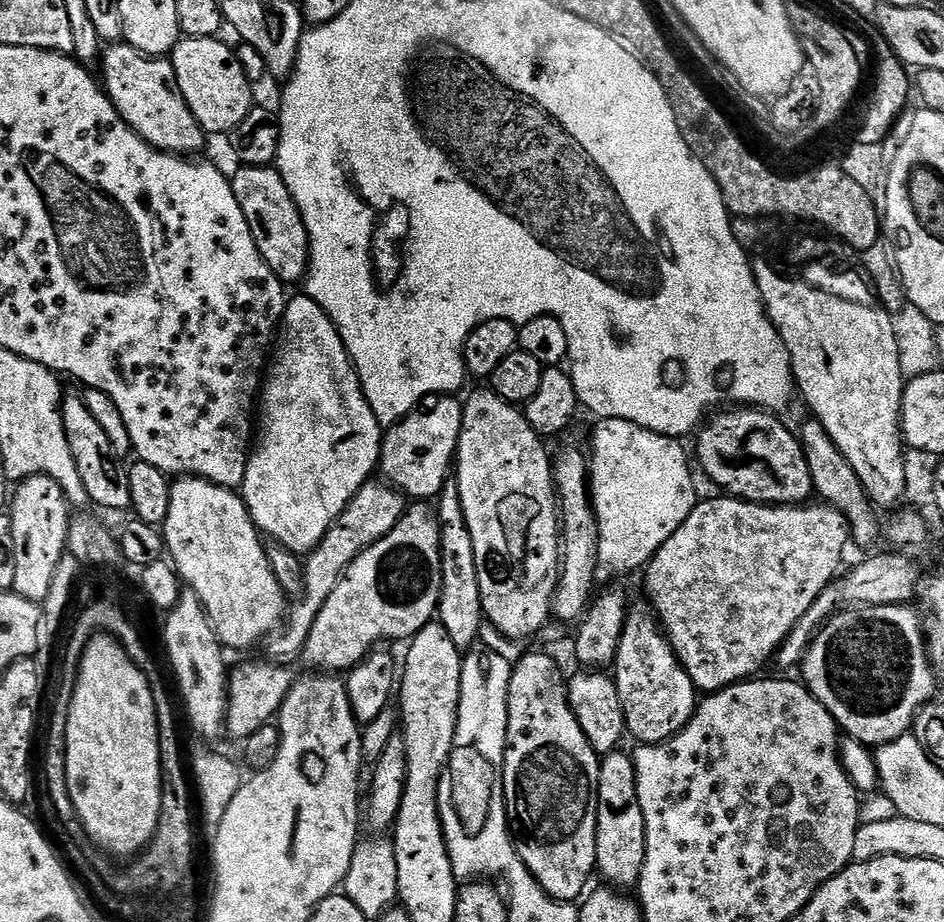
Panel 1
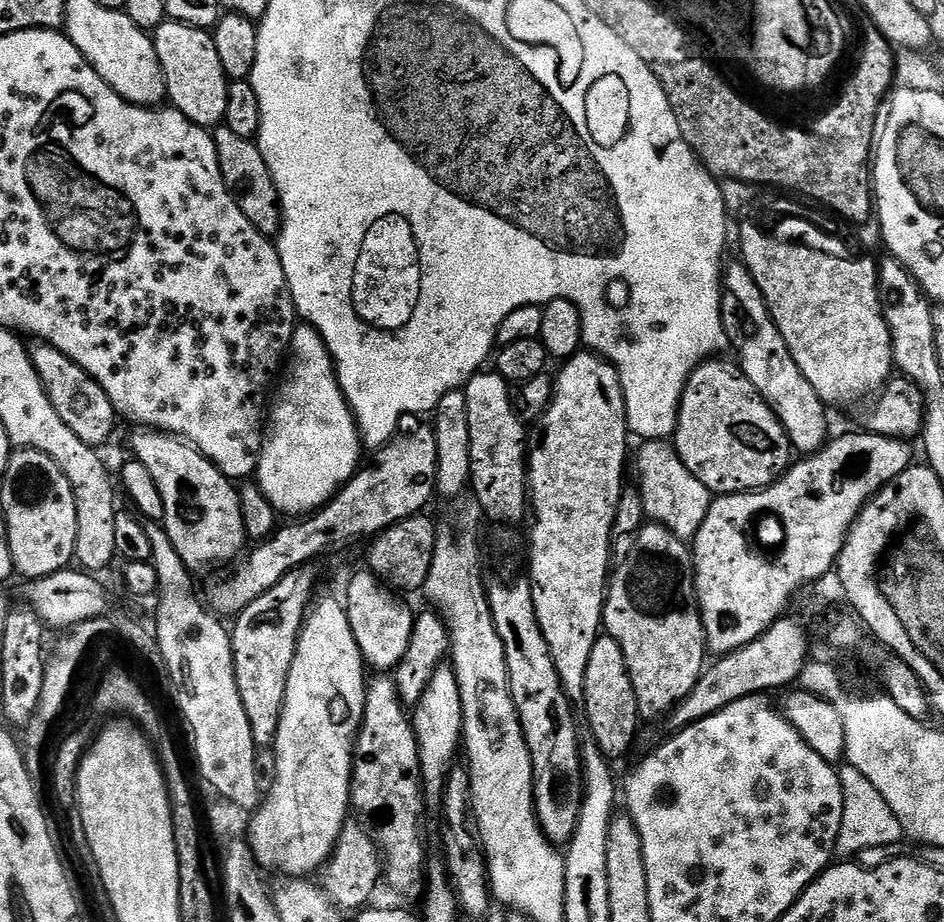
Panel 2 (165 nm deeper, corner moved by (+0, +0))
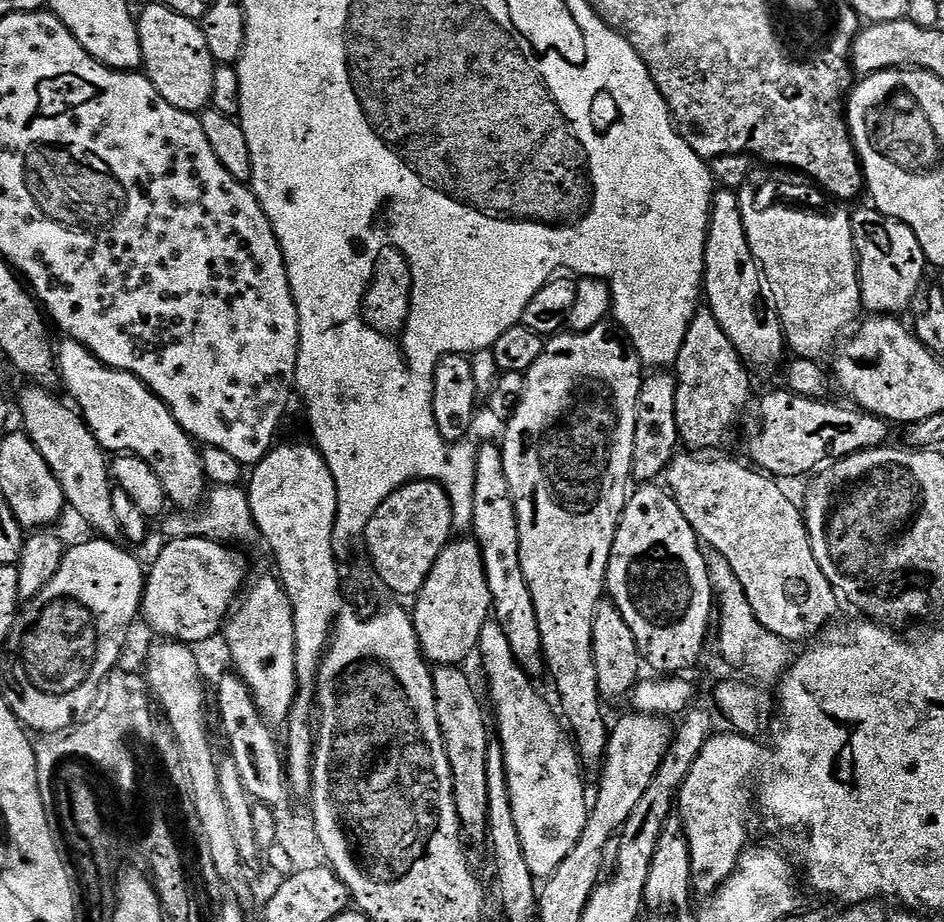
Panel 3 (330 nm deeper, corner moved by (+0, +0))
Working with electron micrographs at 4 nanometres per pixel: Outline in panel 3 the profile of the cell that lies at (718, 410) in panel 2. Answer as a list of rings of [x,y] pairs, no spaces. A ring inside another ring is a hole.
[[[697,310],[674,365],[676,417],[685,449],[716,448],[727,438],[752,396],[752,380],[747,371],[745,361],[740,359],[734,342],[726,338],[726,330],[722,330],[718,318],[714,318],[711,310]]]

